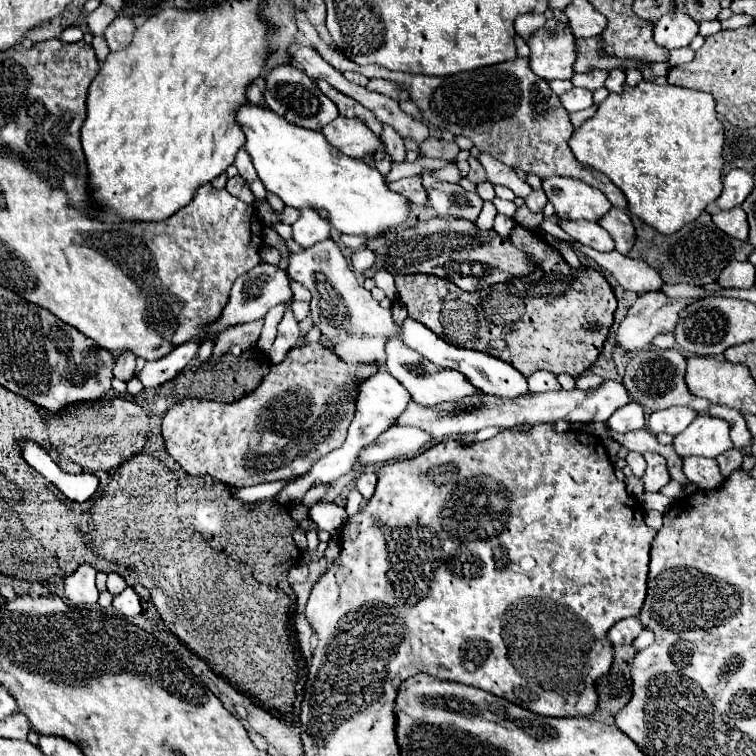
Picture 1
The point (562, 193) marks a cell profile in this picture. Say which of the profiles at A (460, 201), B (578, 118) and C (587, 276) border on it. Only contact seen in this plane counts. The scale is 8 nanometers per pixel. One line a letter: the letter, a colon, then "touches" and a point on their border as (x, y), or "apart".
A: apart
B: apart
C: apart

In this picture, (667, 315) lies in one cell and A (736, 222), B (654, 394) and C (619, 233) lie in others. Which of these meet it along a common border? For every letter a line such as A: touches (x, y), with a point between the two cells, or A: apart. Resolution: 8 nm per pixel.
A: apart
B: touches (641, 350)
C: apart

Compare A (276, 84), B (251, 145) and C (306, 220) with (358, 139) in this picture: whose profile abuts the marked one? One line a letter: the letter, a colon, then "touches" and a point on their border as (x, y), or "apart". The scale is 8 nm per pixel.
A: touches (329, 122)
B: touches (337, 148)
C: apart

